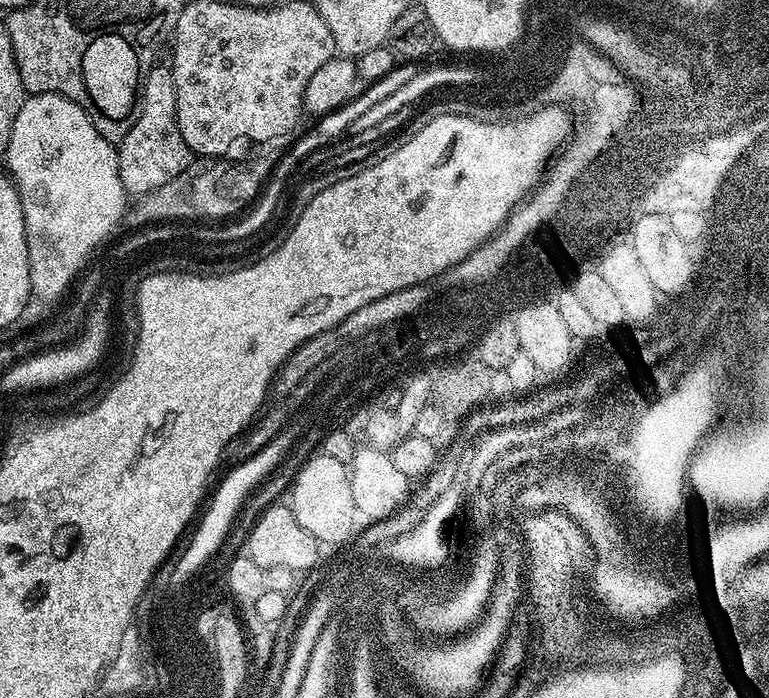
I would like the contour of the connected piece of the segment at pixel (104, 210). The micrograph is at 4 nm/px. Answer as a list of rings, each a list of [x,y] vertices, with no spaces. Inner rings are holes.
[[[37,92],[29,95],[24,101],[22,110],[18,110],[18,114],[14,118],[14,130],[10,134],[8,151],[3,153],[2,160],[8,163],[6,171],[12,177],[12,182],[16,185],[20,201],[22,202],[22,214],[24,215],[24,225],[26,226],[26,246],[28,247],[28,261],[30,262],[32,296],[40,300],[56,300],[77,279],[77,264],[80,264],[81,257],[84,257],[85,253],[88,252],[88,248],[92,247],[92,244],[95,244],[100,236],[105,234],[111,235],[111,232],[108,230],[109,225],[119,225],[124,216],[125,208],[121,205],[120,180],[118,178],[117,145],[111,140],[102,138],[102,134],[98,134],[94,122],[90,122],[86,110],[82,110],[82,106],[70,102],[70,98],[66,98],[62,94],[54,94],[53,92]]]

